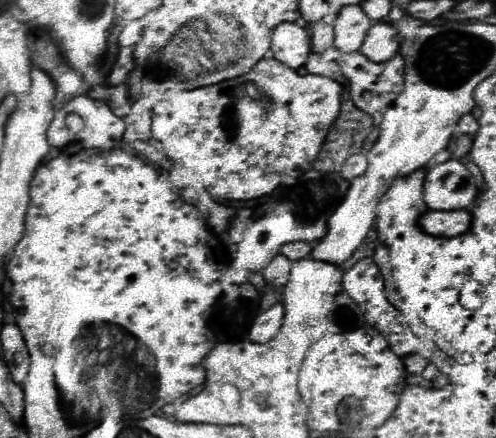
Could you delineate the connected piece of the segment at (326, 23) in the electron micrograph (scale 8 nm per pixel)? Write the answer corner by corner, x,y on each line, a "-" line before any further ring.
326,14
322,20
312,24
312,52
324,52
334,42
334,14

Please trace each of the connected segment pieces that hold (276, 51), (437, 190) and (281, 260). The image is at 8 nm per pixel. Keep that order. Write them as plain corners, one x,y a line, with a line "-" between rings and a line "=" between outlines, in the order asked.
282,22
272,34
272,56
290,68
300,68
310,54
308,30
296,22
=
448,160
426,170
424,202
430,210
468,208
476,192
474,180
462,160
=
278,254
264,270
262,270
262,276
266,280
268,286
272,286
274,290
280,290
284,288
284,284
288,282
288,276
290,276
290,260
282,254

